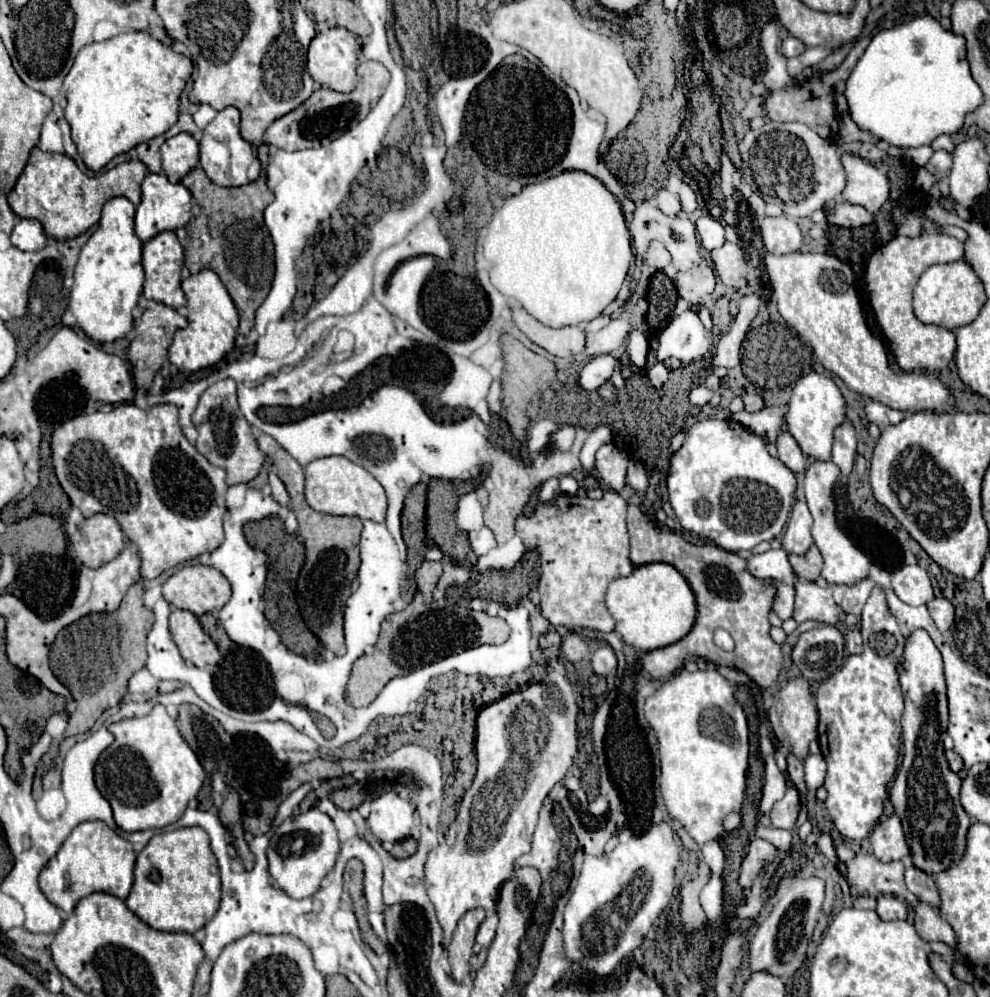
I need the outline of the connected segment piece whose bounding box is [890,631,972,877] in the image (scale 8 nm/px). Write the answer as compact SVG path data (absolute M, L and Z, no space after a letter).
M916 631L906 639L904 663L898 665L898 673L906 701L902 717L904 759L892 783L890 801L894 805L894 813L904 825L912 865L934 877L936 873L948 869L952 861L960 861L960 857L964 855L968 825L972 825L972 821L960 805L958 797L962 779L948 767L948 761L944 757L942 735L948 725L946 683L940 651L926 631Z

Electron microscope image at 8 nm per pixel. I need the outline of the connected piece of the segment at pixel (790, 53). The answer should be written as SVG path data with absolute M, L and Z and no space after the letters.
M786 37L784 43L782 43L782 53L786 57L798 57L804 51L806 51L806 45L800 39L796 39L796 37Z

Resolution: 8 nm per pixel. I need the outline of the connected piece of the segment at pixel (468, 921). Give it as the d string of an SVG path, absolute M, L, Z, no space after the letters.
M470 909L460 921L454 931L452 943L448 947L448 961L452 967L452 977L456 981L464 979L470 973L470 957L474 947L474 937L478 931L478 925L484 921L484 909Z

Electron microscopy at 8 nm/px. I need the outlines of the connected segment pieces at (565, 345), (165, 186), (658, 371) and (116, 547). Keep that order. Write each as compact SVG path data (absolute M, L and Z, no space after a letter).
M518 307L512 309L512 317L514 317L516 327L530 341L534 341L542 349L546 349L550 355L570 357L570 355L578 355L584 349L586 333L578 325L570 325L570 327L562 327L562 329L552 329L552 327L542 325L528 311L518 309Z
M148 173L142 183L142 201L136 207L136 235L142 241L152 239L162 231L174 231L190 221L192 195L182 183L170 183L164 173Z
M656 363L652 369L648 369L648 377L650 377L652 385L656 389L660 389L666 383L666 379L668 379L668 369L664 367L664 363Z
M96 513L78 525L78 537L74 537L72 547L86 567L96 569L124 549L124 533L114 517Z

